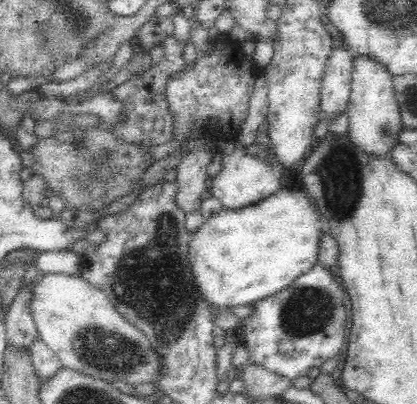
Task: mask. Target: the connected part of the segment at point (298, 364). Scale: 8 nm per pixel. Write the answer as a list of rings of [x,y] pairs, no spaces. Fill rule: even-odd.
[[[315,263],[304,275],[297,277],[283,291],[261,299],[253,305],[249,318],[240,321],[234,334],[238,337],[237,345],[243,345],[249,351],[249,361],[257,362],[267,369],[289,378],[291,381],[305,376],[313,367],[324,361],[339,356],[345,345],[345,306],[343,306],[343,284],[328,267]]]

